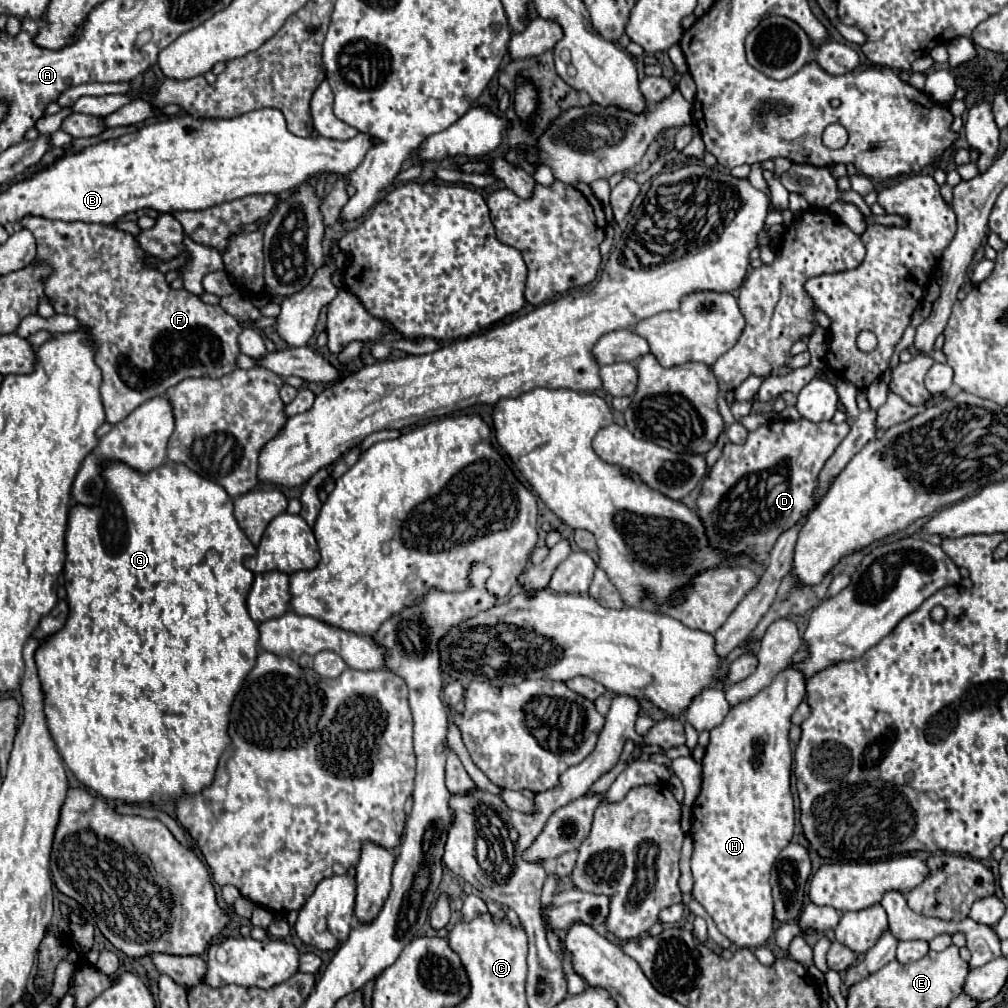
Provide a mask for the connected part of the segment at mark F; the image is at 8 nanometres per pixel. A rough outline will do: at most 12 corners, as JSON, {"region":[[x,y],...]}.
{"region":[[43,217],[45,295],[97,345],[107,423],[237,369],[239,321],[131,233]]}

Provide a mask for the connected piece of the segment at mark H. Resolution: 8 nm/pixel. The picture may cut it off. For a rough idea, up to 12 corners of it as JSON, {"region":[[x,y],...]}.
{"region":[[791,663],[711,729],[693,897],[739,947],[773,931],[793,837]]}

